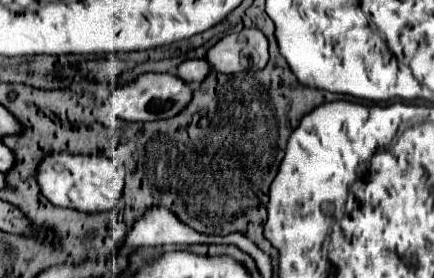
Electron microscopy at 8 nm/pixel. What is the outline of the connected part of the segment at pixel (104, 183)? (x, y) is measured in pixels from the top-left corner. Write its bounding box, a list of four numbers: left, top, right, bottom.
[35,155,123,213]

